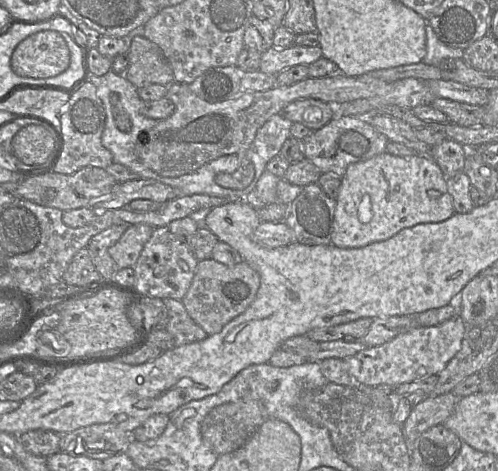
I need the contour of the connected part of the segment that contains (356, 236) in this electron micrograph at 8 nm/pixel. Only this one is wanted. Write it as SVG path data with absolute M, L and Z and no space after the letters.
M384 152L350 164L341 177L335 201L331 244L338 248L364 247L405 228L443 222L455 213L446 175L429 155L420 154L398 157Z

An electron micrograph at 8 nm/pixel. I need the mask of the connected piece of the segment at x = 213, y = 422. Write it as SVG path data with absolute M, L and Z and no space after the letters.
M243 396L235 402L213 408L202 421L200 431L204 443L213 452L217 455L227 454L243 446L269 417L260 400Z

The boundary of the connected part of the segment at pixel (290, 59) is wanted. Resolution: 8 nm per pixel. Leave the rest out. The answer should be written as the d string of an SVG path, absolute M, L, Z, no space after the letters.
M319 46L271 47L262 53L259 71L265 74L277 75L292 66L299 64L310 65L321 57L322 50Z

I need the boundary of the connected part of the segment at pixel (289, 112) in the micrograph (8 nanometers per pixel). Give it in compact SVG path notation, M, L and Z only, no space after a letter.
M306 98L289 103L279 114L292 123L301 123L314 131L322 128L335 117L335 106Z

